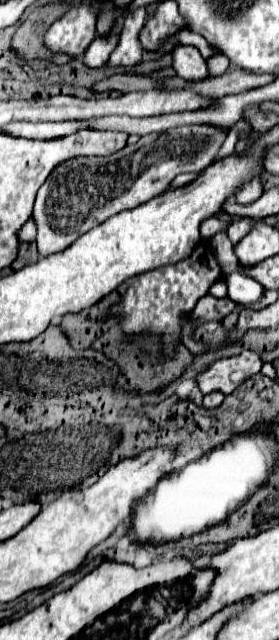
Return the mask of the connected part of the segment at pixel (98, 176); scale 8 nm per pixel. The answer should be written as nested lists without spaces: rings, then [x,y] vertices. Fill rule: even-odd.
[[[195,124],[195,126],[179,126],[179,128],[171,128],[165,134],[145,134],[139,138],[137,144],[133,146],[125,146],[121,152],[115,152],[111,156],[103,156],[103,158],[71,158],[63,164],[59,164],[51,176],[45,180],[45,184],[39,188],[37,192],[37,200],[35,200],[35,208],[33,208],[33,216],[37,220],[37,248],[43,256],[49,256],[53,252],[61,252],[65,250],[71,240],[69,240],[69,232],[73,230],[73,240],[75,236],[85,234],[87,230],[95,228],[97,224],[105,222],[109,216],[125,210],[125,208],[135,208],[137,204],[153,198],[155,194],[163,192],[169,182],[181,174],[181,172],[201,172],[205,166],[209,166],[223,140],[227,138],[227,132],[219,126],[209,126],[209,124]]]

